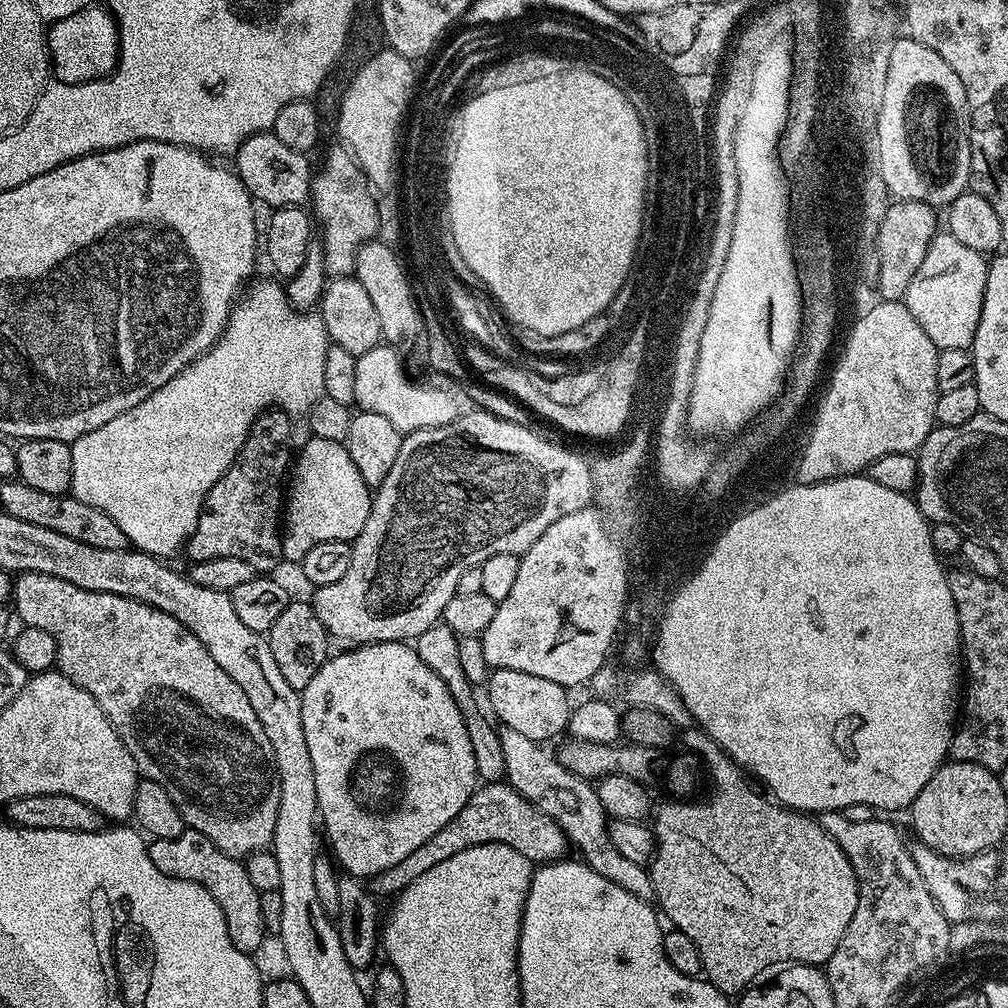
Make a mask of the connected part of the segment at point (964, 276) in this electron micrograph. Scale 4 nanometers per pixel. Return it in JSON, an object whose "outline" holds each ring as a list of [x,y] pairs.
{"outline":[[[947,230],[941,231],[932,239],[926,250],[926,258],[922,258],[922,266],[918,266],[918,274],[914,282],[906,290],[902,303],[918,318],[918,326],[926,330],[930,342],[941,348],[966,348],[971,349],[974,334],[978,330],[978,318],[982,318],[982,300],[986,290],[989,261],[985,253],[970,250],[970,246],[958,242]]]}

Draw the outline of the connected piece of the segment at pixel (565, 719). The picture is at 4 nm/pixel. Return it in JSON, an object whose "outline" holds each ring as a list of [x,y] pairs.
{"outline":[[[496,668],[486,683],[488,704],[492,712],[501,721],[503,727],[518,730],[526,738],[537,742],[549,742],[561,731],[567,729],[570,715],[570,692],[550,678],[538,674],[522,674],[522,670]]]}

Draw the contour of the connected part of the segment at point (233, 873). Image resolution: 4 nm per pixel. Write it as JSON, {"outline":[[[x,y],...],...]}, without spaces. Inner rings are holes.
{"outline":[[[191,830],[178,834],[178,838],[153,839],[148,844],[148,853],[150,862],[154,862],[162,874],[202,886],[209,897],[222,906],[222,914],[226,914],[226,930],[230,930],[230,942],[234,942],[238,950],[249,954],[258,950],[266,935],[259,901],[261,893],[254,882],[250,882],[250,874],[246,874],[244,864],[237,857],[218,850],[218,846],[214,846],[206,834]]]}

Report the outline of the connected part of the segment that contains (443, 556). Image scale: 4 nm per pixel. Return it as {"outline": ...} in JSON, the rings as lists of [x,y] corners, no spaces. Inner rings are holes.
{"outline":[[[472,410],[469,416],[461,415],[446,426],[437,428],[423,428],[417,432],[409,432],[401,439],[398,458],[394,458],[394,466],[390,466],[390,474],[375,489],[372,498],[372,509],[366,518],[366,526],[351,541],[352,557],[350,558],[350,570],[342,577],[342,582],[330,582],[330,586],[322,586],[315,589],[316,597],[310,600],[312,609],[318,614],[318,622],[328,631],[329,637],[340,640],[349,640],[352,646],[361,644],[377,644],[383,640],[415,641],[417,636],[422,635],[430,626],[441,623],[446,602],[456,595],[458,578],[466,574],[466,570],[479,568],[494,554],[514,554],[521,557],[542,538],[546,526],[558,522],[558,518],[564,517],[564,512],[573,512],[580,504],[587,501],[588,479],[586,479],[586,465],[569,454],[562,454],[562,450],[549,447],[549,439],[539,436],[530,428],[514,426],[514,422],[498,418],[494,414],[483,410]]]}

